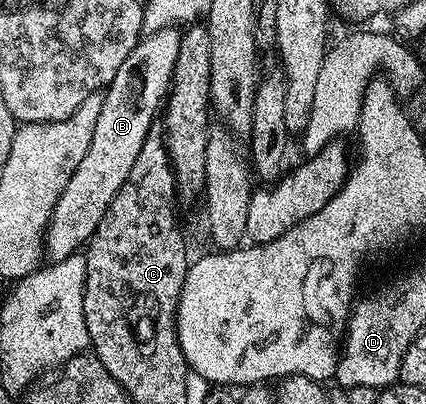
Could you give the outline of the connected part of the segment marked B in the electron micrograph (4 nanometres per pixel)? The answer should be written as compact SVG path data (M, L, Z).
M174 25L142 37L131 56L123 60L119 72L115 72L115 80L105 87L99 120L95 120L95 132L91 132L91 144L83 160L79 160L77 171L71 180L67 180L67 188L63 188L45 230L44 257L50 263L74 257L88 243L95 228L99 228L99 220L103 220L111 200L115 200L115 192L123 188L123 180L127 180L127 172L131 172L135 165L143 140L147 140L154 129L153 121L156 118L158 121L166 103L181 35L182 31Z

